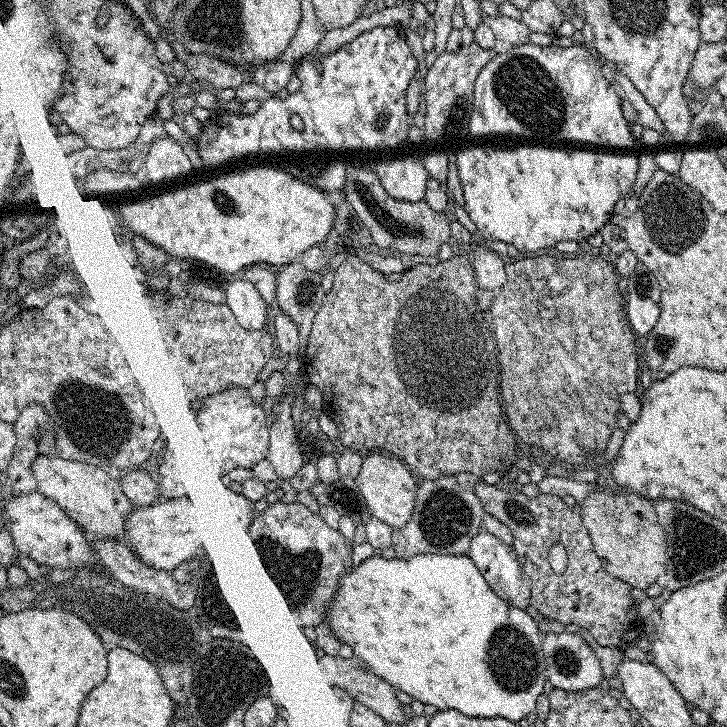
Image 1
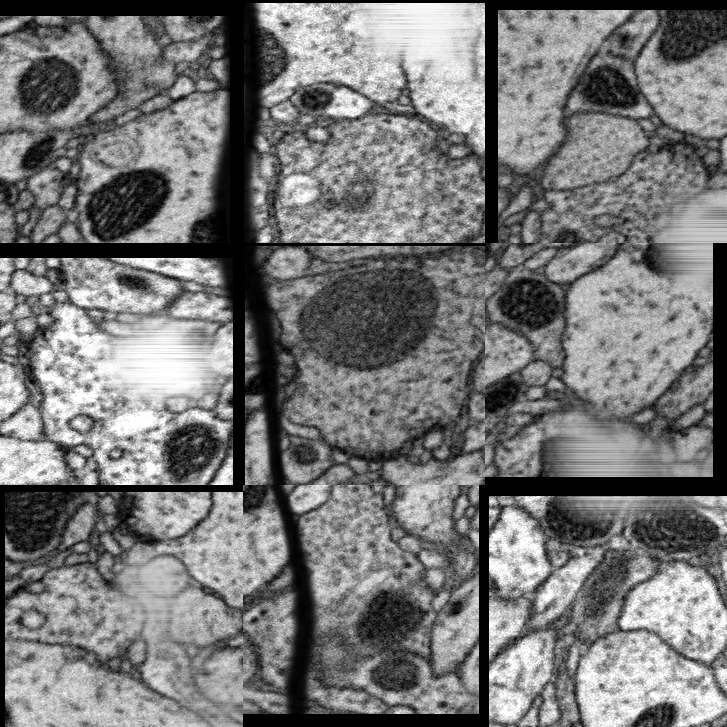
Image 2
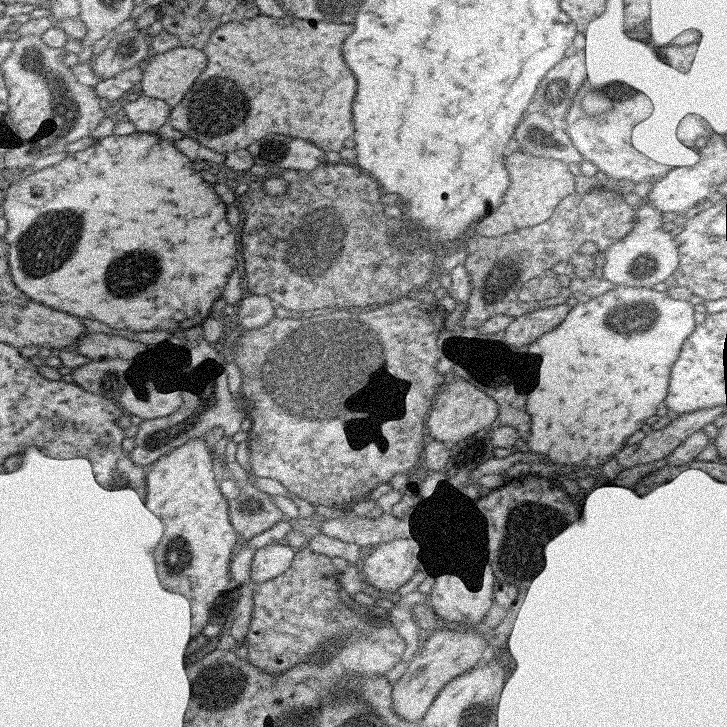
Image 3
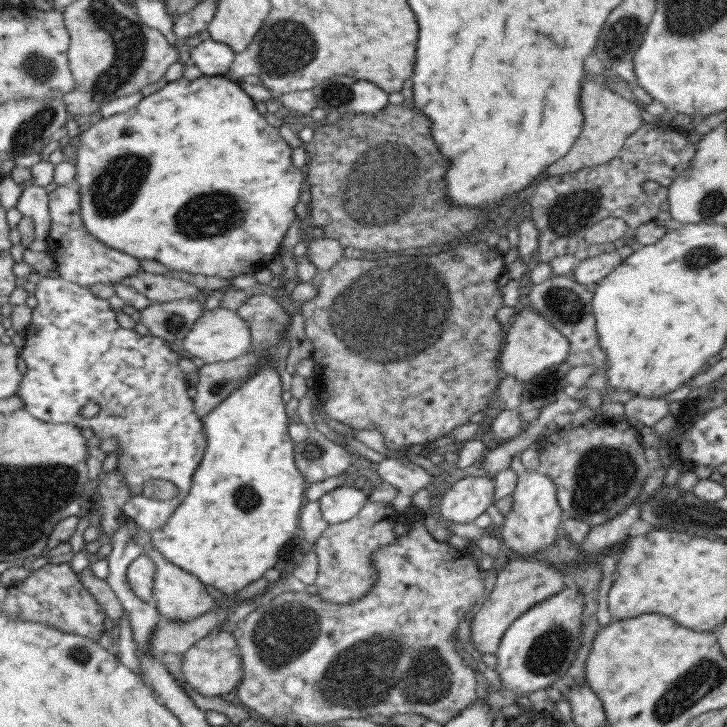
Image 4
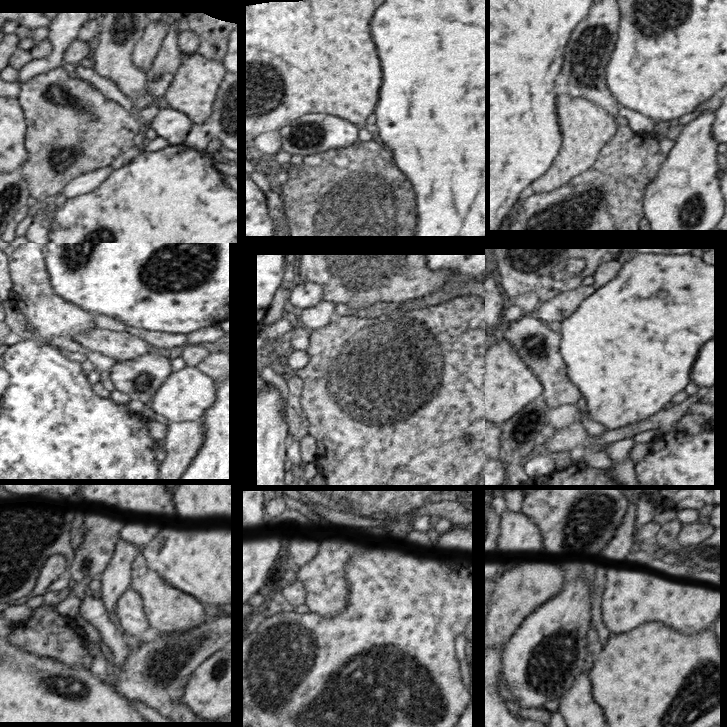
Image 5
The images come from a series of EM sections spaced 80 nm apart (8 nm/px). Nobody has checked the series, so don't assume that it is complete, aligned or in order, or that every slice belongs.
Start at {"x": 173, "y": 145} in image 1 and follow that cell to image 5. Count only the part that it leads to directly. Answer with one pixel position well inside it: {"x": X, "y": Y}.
{"x": 129, "y": 611}

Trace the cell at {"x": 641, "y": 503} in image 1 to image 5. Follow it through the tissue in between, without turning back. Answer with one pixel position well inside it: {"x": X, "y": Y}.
{"x": 585, "y": 127}

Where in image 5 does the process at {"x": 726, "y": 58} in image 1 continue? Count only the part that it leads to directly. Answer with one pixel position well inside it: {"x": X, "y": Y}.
{"x": 70, "y": 130}

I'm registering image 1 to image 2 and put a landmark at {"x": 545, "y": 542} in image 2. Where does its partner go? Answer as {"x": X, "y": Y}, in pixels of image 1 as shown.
{"x": 200, "y": 561}

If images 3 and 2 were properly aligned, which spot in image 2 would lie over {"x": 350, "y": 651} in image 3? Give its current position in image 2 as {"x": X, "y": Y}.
{"x": 389, "y": 582}

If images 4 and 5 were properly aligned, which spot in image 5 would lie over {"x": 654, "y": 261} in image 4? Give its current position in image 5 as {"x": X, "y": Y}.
{"x": 617, "y": 299}

